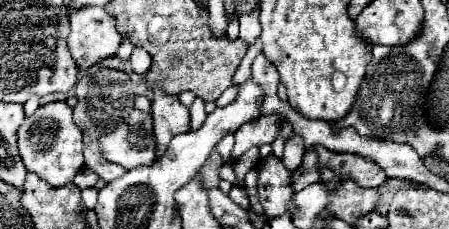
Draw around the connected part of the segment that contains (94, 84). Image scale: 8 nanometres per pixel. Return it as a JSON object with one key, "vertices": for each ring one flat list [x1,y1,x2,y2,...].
{"vertices":[[91,69,91,73,83,73,77,87,73,89,73,95,77,97,77,107,73,109,73,121,83,131,83,143,85,143,85,165,95,171,105,183,111,183,117,177,123,177,127,170,119,165,109,163,99,153,99,137,103,133,111,133,115,125,123,117,127,117,133,111,133,83,127,73,115,71,115,69]]}

